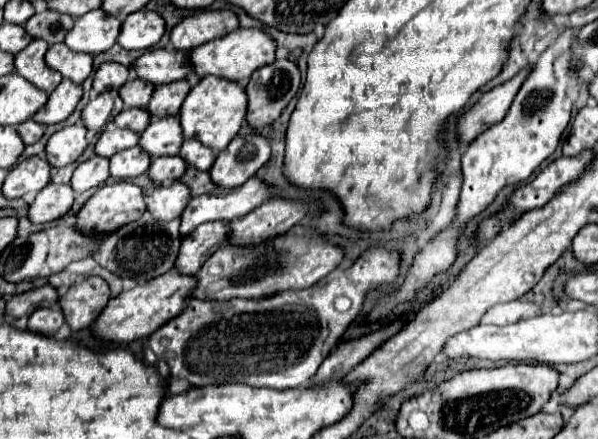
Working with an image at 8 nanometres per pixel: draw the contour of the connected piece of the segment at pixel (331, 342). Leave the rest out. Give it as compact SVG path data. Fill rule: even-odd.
M371 247L361 253L349 269L339 267L305 291L283 291L261 299L191 299L189 305L159 327L143 347L151 345L157 359L167 363L169 375L187 379L193 387L245 383L279 391L305 389L311 385L323 359L361 315L367 293L397 281L399 261L401 255L397 251ZM337 297L351 299L351 307L337 311Z

